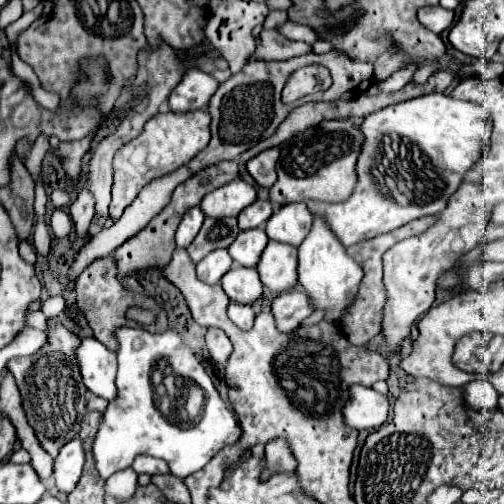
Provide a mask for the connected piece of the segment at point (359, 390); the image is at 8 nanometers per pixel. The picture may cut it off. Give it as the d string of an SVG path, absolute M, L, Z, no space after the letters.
M354 384L350 386L350 400L342 408L342 418L354 430L380 428L388 418L388 398L374 388Z

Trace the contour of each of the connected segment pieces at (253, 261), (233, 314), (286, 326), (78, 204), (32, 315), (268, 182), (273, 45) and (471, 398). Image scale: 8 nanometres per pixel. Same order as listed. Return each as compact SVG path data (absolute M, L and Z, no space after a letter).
M252 228L246 232L240 232L236 240L230 244L228 252L238 266L248 266L254 268L268 244L268 236L264 228Z
M230 304L228 306L228 318L240 328L240 330L250 330L254 324L254 310L252 306L244 306L244 304Z
M288 290L274 298L272 314L276 318L276 328L280 332L292 332L300 326L304 318L312 314L312 306L308 302L306 292L302 290Z
M82 190L78 198L70 204L70 216L74 222L74 234L76 238L84 238L88 234L88 228L94 218L94 198L88 190Z
M28 312L28 316L26 316L26 324L34 326L38 330L46 330L46 322L48 322L48 318L42 312Z
M268 148L246 162L246 168L250 176L264 188L270 188L276 182L276 160L280 156L280 148Z
M262 30L262 42L256 46L254 58L262 60L290 60L300 54L312 52L312 46L306 42L292 42L284 38L278 30Z
M486 380L466 384L466 404L476 410L492 410L498 406L498 392Z

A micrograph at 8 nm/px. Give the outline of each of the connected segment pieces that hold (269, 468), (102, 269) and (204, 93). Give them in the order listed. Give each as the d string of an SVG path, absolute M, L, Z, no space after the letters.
M280 438L266 444L266 468L262 470L262 480L268 480L274 472L286 472L286 474L296 472L296 460L290 454L288 442Z
M98 258L94 260L76 280L76 304L78 308L82 308L84 316L88 318L88 324L94 332L94 338L100 340L108 350L116 350L118 344L116 344L116 338L114 338L114 328L118 326L130 326L130 320L126 318L126 312L132 308L132 306L138 306L138 308L146 308L146 310L152 310L158 314L158 324L150 324L146 326L150 332L158 332L158 330L166 330L168 328L168 322L166 322L166 310L162 310L162 306L158 306L154 300L148 300L140 294L134 294L134 292L128 292L122 282L116 278L116 266L114 266L114 258Z
M190 70L184 74L182 82L172 90L170 110L172 112L190 112L190 110L206 108L216 88L218 88L218 82L210 74L202 70Z

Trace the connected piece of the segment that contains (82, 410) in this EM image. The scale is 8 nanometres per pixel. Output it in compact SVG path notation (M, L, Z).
M58 320L50 322L48 340L50 344L44 346L40 352L28 358L14 358L8 362L8 370L14 374L16 384L22 394L22 406L26 410L28 422L36 432L42 448L58 456L58 450L80 432L80 424L86 414L86 386L82 384L82 376L78 370L74 348L80 344L80 338L64 328Z

